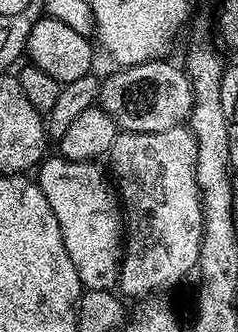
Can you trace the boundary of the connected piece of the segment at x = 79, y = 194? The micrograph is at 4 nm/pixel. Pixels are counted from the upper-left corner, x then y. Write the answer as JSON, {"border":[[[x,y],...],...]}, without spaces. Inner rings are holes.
{"border":[[[49,156],[40,163],[41,175],[36,175],[35,178],[43,196],[47,196],[47,204],[51,204],[51,212],[55,212],[55,220],[59,220],[59,232],[63,232],[63,244],[67,248],[67,256],[71,256],[71,264],[75,264],[75,272],[79,272],[79,280],[85,290],[113,290],[121,280],[123,211],[119,205],[119,195],[114,183],[106,167],[101,165],[102,163],[97,160],[80,162],[60,156],[54,158]]]}

